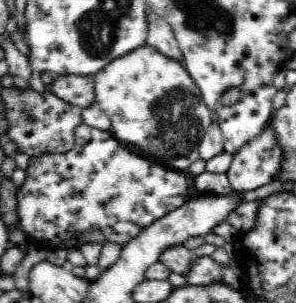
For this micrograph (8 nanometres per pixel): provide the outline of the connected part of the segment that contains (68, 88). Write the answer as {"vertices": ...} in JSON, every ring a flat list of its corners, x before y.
{"vertices":[[57,75,46,88,61,100,87,108,95,103,94,78,92,75]]}

